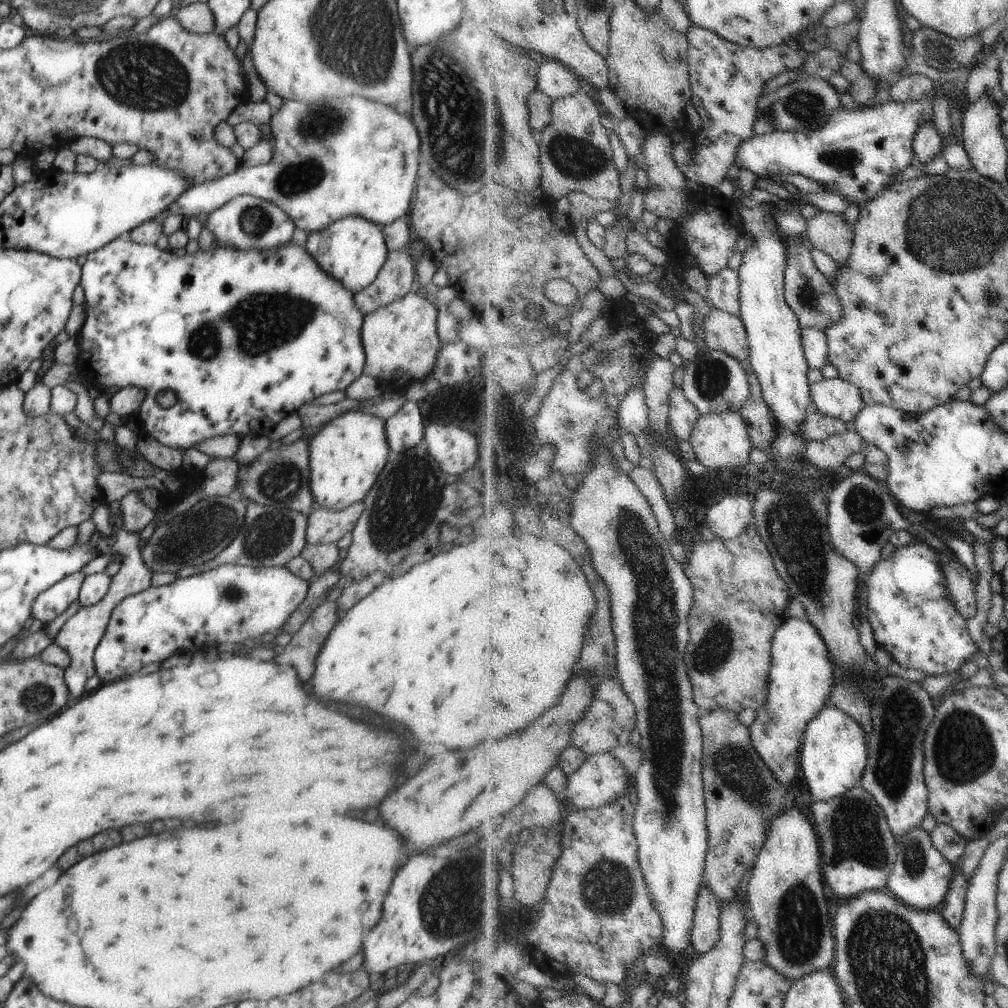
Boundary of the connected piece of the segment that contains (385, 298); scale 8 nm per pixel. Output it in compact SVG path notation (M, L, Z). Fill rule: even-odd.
M405 249L387 252L386 262L376 280L364 290L354 293L356 308L362 314L385 307L412 290L415 266L410 257Z

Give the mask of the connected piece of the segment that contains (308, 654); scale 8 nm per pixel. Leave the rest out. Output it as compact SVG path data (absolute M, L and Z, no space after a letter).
M336 601L320 604L300 626L300 630L291 635L282 653L274 656L274 662L296 668L298 678L308 682L312 678L312 662L316 662L320 649L341 616Z

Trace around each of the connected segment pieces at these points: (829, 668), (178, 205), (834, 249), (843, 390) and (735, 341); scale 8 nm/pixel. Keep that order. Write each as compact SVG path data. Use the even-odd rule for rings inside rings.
M789 617L776 633L774 642L774 668L772 669L771 691L768 704L758 711L757 719L751 726L754 744L758 752L776 773L776 778L784 784L792 784L798 776L798 758L801 758L806 728L831 703L836 688L836 660L832 657L824 634L812 620Z
M352 96L318 106L283 100L268 126L274 137L270 162L240 167L224 178L196 184L154 220L163 221L174 214L189 218L212 214L242 194L278 205L296 228L309 233L322 232L344 216L362 216L382 228L408 215L410 198L417 185L420 140L414 124L406 116L400 116L388 106Z
M819 211L809 221L806 238L815 247L831 254L844 267L853 254L856 229L856 225L852 226L842 214Z
M842 377L813 384L813 402L824 416L844 419L849 424L859 419L868 406L863 389Z
M712 307L711 312L700 320L700 322L705 329L704 340L710 350L727 352L742 362L751 358L753 351L751 340L749 339L747 325L744 324L742 316L736 316L736 314L724 312L724 310Z

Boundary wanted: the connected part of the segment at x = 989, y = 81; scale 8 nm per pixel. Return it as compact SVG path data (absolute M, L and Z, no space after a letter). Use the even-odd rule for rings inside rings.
M990 58L982 66L971 68L968 80L966 80L966 96L968 101L974 103L982 96L990 94L990 90L1000 82L1000 72L998 72L998 62Z

